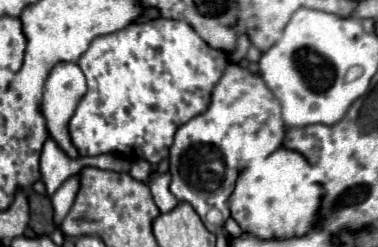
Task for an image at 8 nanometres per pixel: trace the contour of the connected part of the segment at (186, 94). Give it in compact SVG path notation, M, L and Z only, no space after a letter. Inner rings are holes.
M170 18L136 22L120 32L98 36L78 62L82 62L88 92L68 122L68 134L80 156L126 154L130 158L148 160L152 166L168 156L176 128L204 112L214 84L228 66L224 52L210 48L190 24Z

